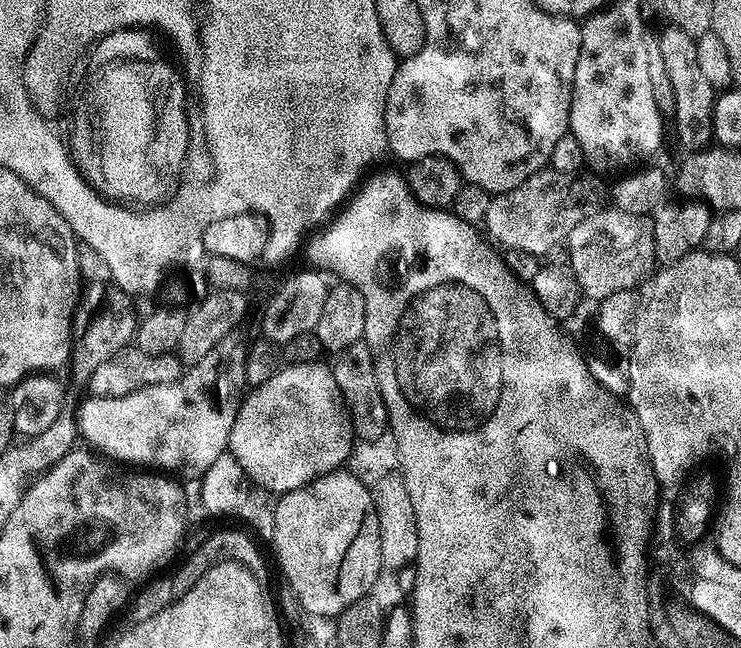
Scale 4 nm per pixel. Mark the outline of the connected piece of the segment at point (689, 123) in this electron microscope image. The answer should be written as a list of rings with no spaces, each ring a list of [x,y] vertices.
[[[671,26],[665,27],[660,41],[655,41],[654,48],[660,51],[659,67],[666,74],[666,78],[672,87],[674,94],[674,110],[670,114],[671,119],[676,119],[676,136],[680,144],[688,152],[698,152],[707,149],[713,143],[712,115],[716,105],[718,90],[710,86],[710,82],[704,77],[698,63],[698,50],[696,41],[686,30],[678,30]]]

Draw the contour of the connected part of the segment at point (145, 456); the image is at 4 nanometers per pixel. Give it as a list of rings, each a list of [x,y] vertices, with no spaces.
[[[238,337],[222,338],[202,362],[191,365],[174,382],[146,386],[125,396],[85,399],[78,415],[79,435],[89,444],[85,445],[101,457],[125,460],[120,462],[128,466],[151,466],[168,474],[181,472],[184,478],[203,476],[218,454],[228,451],[230,430],[246,392],[249,345]]]

